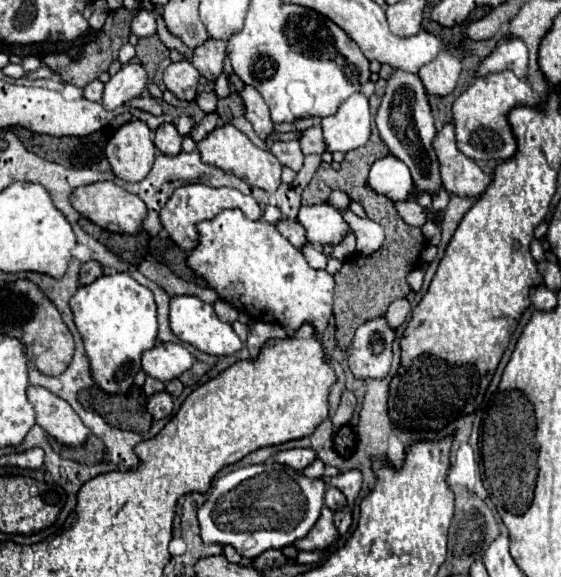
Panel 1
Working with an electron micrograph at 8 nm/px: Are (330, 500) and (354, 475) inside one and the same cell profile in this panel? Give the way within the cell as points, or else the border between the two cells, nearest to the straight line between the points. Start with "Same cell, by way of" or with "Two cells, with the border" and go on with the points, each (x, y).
Two cells, with the border (328, 486), (334, 486), (335, 488), (338, 488), (346, 496), (348, 508)

